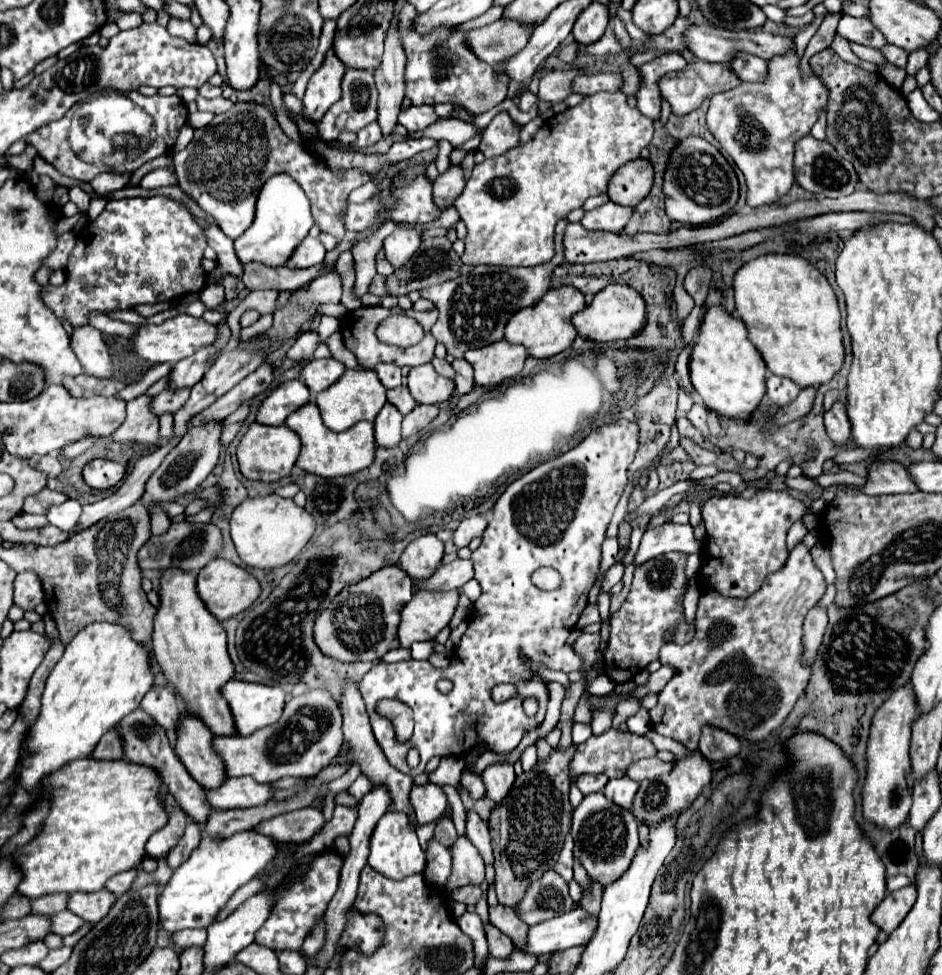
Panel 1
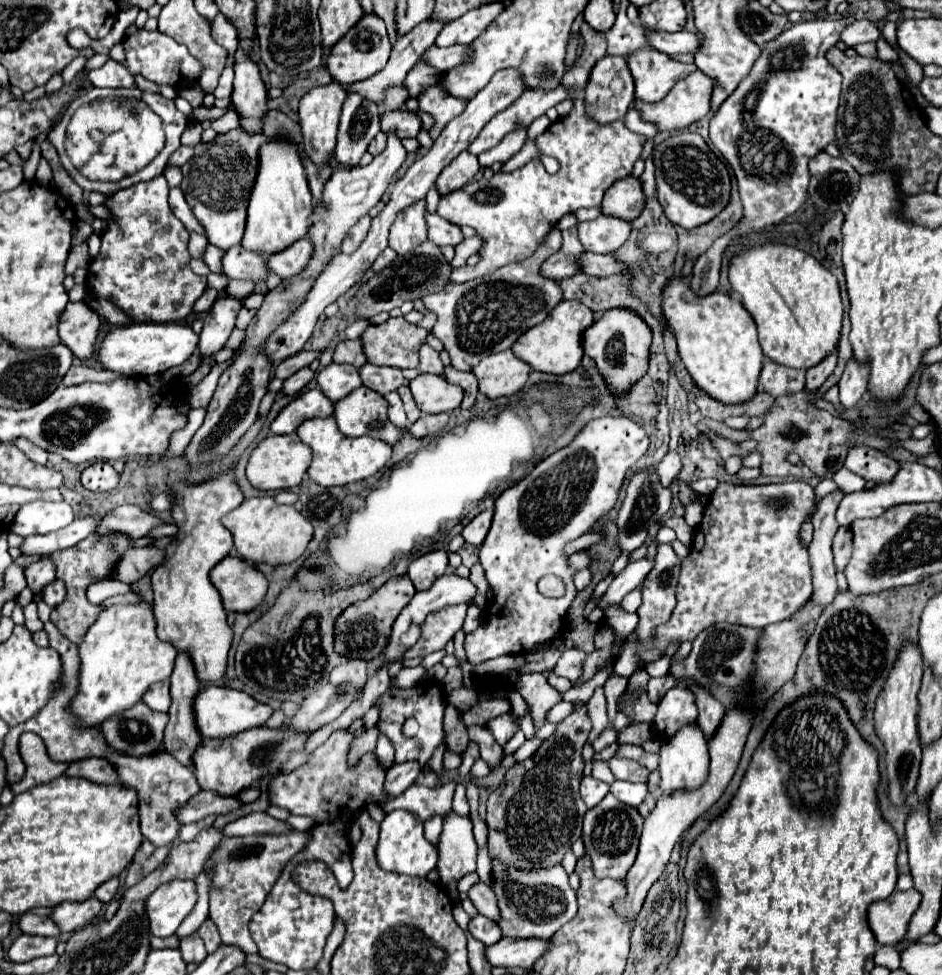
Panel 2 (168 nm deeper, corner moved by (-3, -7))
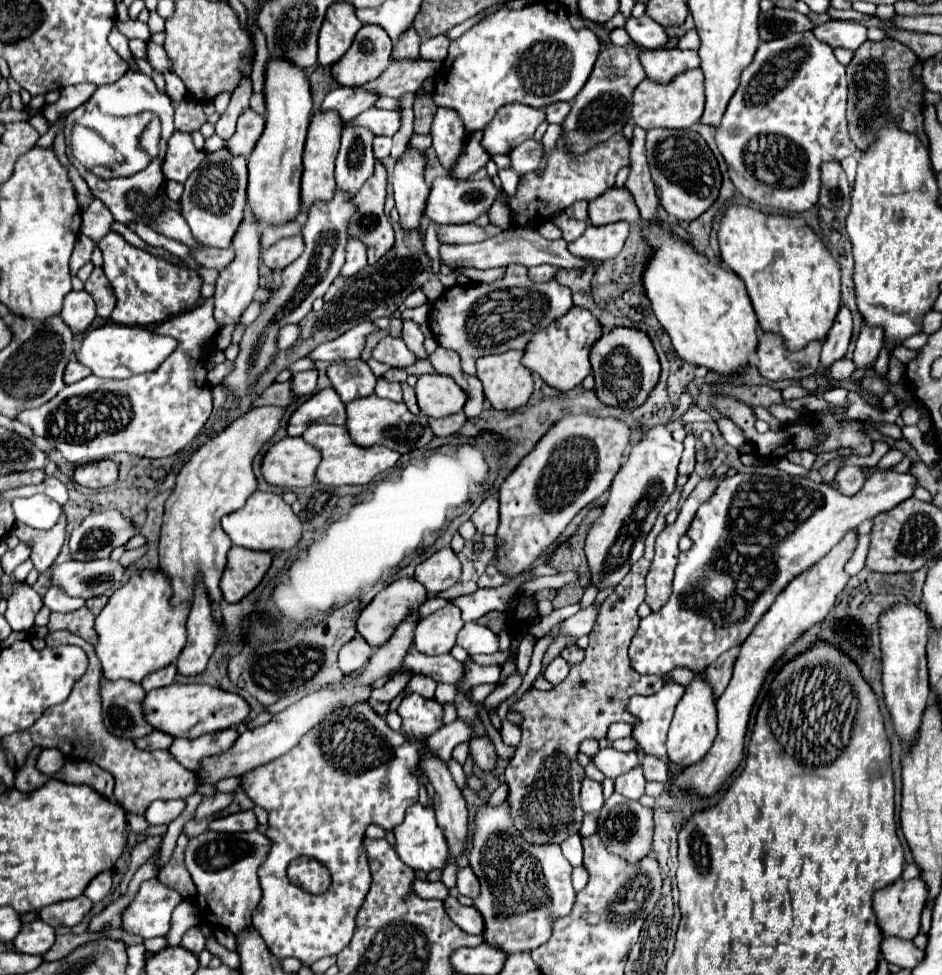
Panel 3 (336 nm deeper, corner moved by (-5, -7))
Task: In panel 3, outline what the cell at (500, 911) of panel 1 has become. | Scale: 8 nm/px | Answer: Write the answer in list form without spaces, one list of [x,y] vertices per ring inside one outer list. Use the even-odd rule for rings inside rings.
[[[463,866],[457,870],[457,890],[463,896],[475,898],[479,894],[479,882],[475,880],[475,874],[469,866]]]

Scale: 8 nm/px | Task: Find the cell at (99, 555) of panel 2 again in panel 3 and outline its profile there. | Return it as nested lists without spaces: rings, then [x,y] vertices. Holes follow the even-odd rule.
[[[79,608],[79,610],[69,612],[69,614],[51,612],[47,628],[51,632],[53,630],[69,630],[69,632],[81,636],[83,640],[87,640],[89,644],[95,646],[97,644],[97,634],[95,634],[95,628],[93,628],[93,620],[95,620],[95,616],[87,608]]]

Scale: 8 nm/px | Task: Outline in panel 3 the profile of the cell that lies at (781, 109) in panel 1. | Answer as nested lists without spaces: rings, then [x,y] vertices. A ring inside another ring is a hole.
[[[799,32],[787,38],[763,42],[753,62],[743,70],[741,84],[733,94],[727,112],[717,128],[717,148],[729,166],[733,186],[749,200],[781,212],[805,212],[819,202],[821,164],[855,154],[847,118],[847,78],[845,66],[837,62],[833,50],[819,42],[813,32]]]

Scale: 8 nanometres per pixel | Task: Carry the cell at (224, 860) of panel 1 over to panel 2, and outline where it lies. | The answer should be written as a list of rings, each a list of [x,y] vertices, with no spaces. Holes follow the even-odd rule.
[[[173,880],[161,884],[147,898],[149,930],[153,936],[167,938],[177,932],[185,916],[197,904],[197,884],[195,880]]]

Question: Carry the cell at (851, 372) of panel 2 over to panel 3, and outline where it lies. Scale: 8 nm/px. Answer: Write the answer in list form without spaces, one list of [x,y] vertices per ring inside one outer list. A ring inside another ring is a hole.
[[[863,324],[861,334],[857,338],[857,346],[855,346],[855,354],[853,354],[853,362],[857,368],[863,366],[871,366],[877,360],[879,350],[883,348],[883,330],[879,328],[871,328],[867,324]]]

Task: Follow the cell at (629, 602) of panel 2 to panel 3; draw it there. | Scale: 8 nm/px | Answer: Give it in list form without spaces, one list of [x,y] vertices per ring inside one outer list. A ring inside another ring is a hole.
[[[677,486],[675,492],[671,494],[669,502],[663,504],[663,508],[659,510],[659,516],[657,516],[657,520],[655,520],[655,524],[645,540],[645,554],[631,566],[631,572],[621,580],[621,584],[613,590],[613,594],[601,602],[599,616],[595,620],[593,630],[589,632],[589,646],[585,650],[583,662],[575,664],[571,668],[569,676],[561,684],[553,686],[551,690],[541,692],[537,688],[529,688],[523,692],[523,696],[519,700],[515,700],[509,706],[509,710],[515,710],[523,716],[523,722],[521,722],[521,742],[515,748],[515,754],[505,770],[505,782],[509,784],[507,802],[511,804],[511,814],[515,818],[515,826],[523,826],[519,830],[529,842],[561,844],[571,834],[579,834],[581,820],[583,820],[583,810],[579,804],[579,788],[581,788],[581,782],[585,778],[585,770],[577,762],[577,752],[579,752],[581,740],[591,738],[591,736],[607,736],[609,726],[615,722],[631,722],[633,726],[637,726],[639,724],[637,718],[627,712],[629,698],[635,694],[651,696],[663,688],[663,680],[659,676],[645,676],[645,674],[639,674],[631,668],[627,650],[631,644],[631,638],[635,636],[635,630],[639,628],[641,618],[637,616],[637,608],[645,600],[645,576],[647,576],[647,570],[651,566],[655,538],[665,528],[665,514],[677,506],[681,490],[683,490],[683,486]]]

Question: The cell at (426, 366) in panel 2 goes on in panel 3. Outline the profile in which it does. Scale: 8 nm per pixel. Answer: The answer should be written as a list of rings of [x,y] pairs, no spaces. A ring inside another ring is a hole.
[[[403,320],[403,336],[407,348],[417,356],[417,358],[427,358],[427,352],[423,348],[423,332],[417,322],[413,320]]]

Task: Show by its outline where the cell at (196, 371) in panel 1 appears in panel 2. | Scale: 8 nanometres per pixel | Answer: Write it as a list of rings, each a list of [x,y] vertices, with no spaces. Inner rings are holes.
[[[219,296],[217,302],[213,304],[211,312],[205,316],[201,340],[197,346],[197,352],[203,358],[203,362],[211,362],[213,356],[219,350],[223,350],[235,326],[235,316],[239,308],[241,308],[241,300],[225,298],[225,296]]]

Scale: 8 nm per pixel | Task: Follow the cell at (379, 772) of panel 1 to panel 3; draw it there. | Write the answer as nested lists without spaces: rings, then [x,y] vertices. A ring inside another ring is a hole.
[[[355,636],[351,642],[347,642],[339,650],[339,668],[345,674],[349,674],[349,672],[357,670],[359,666],[363,666],[371,654],[373,654],[373,648],[365,642],[365,638],[363,636]]]

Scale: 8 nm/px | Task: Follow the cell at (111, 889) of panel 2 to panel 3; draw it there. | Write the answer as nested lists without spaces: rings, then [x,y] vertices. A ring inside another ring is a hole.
[[[103,870],[103,874],[99,874],[99,876],[95,876],[91,882],[89,882],[89,886],[87,886],[87,890],[83,892],[91,902],[101,902],[107,894],[109,894],[109,890],[111,890],[111,872],[109,870]]]

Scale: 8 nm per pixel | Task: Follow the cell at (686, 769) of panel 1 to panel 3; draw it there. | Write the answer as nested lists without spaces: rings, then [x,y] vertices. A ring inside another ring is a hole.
[[[697,674],[685,688],[685,694],[679,700],[679,706],[675,708],[675,716],[673,716],[669,738],[667,738],[667,756],[675,764],[687,768],[699,762],[707,754],[709,746],[715,740],[715,734],[717,734],[717,706],[715,706],[713,686],[703,676]]]

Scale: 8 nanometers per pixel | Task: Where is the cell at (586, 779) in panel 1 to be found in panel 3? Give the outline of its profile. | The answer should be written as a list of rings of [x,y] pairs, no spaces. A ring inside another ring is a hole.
[[[585,778],[581,786],[581,806],[583,812],[597,812],[603,806],[603,790],[601,784],[595,780]]]

